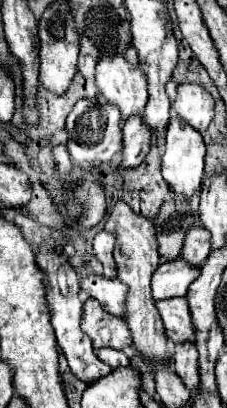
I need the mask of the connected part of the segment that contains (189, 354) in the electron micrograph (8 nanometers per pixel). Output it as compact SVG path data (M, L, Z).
M176 345L174 353L174 371L180 375L182 383L196 391L200 389L200 373L198 373L198 351L194 345Z

